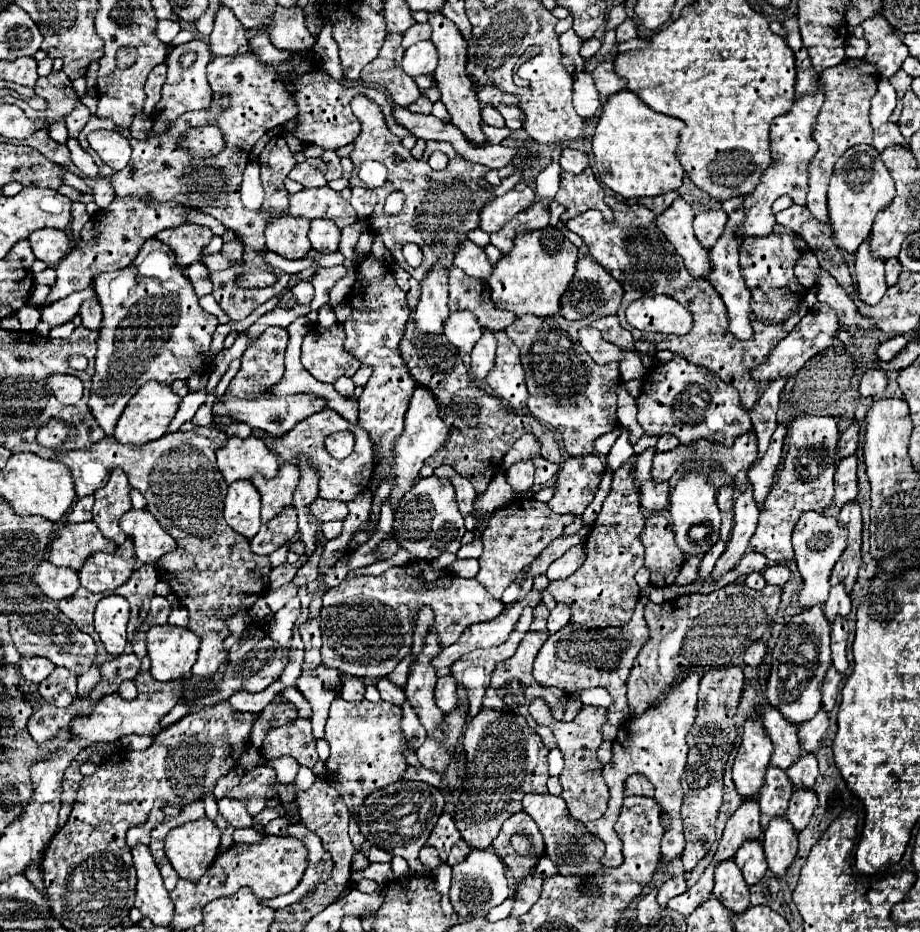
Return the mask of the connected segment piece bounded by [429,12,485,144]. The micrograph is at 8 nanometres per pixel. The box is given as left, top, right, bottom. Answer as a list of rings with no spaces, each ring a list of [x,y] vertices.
[[[433,12],[429,14],[429,24],[433,28],[431,34],[431,42],[435,44],[437,52],[439,52],[439,64],[435,70],[435,80],[437,80],[437,88],[441,92],[441,102],[447,106],[449,114],[451,114],[451,122],[475,144],[485,144],[485,136],[481,132],[481,102],[477,100],[477,94],[473,92],[473,84],[467,78],[465,72],[465,64],[467,64],[467,44],[459,32],[459,28],[447,20],[441,12]]]

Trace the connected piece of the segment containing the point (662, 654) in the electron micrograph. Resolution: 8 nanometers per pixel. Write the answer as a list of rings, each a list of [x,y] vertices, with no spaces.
[[[727,584],[725,588],[719,588],[709,594],[689,594],[689,596],[679,596],[675,600],[667,600],[663,604],[647,602],[645,604],[645,620],[651,630],[649,642],[641,648],[639,656],[635,658],[635,664],[631,668],[629,680],[627,680],[627,700],[629,700],[629,716],[635,718],[641,712],[645,712],[649,706],[655,704],[655,700],[661,698],[671,686],[677,682],[677,678],[691,670],[691,668],[719,668],[719,666],[729,666],[737,658],[743,656],[743,650],[751,644],[761,640],[771,624],[773,618],[779,610],[781,602],[781,592],[783,586],[765,586],[763,590],[751,590],[745,584]]]

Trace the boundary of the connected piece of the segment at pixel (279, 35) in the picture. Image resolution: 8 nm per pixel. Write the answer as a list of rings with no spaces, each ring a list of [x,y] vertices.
[[[277,8],[273,14],[273,24],[263,28],[267,28],[271,42],[281,50],[303,52],[315,46],[315,38],[305,26],[301,8]]]

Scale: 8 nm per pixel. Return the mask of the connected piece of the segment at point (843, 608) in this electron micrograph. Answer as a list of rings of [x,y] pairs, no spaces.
[[[833,586],[829,592],[829,598],[825,602],[825,616],[829,622],[835,620],[837,614],[841,614],[843,618],[847,618],[849,610],[851,610],[851,598],[849,594],[843,590],[843,586]]]

